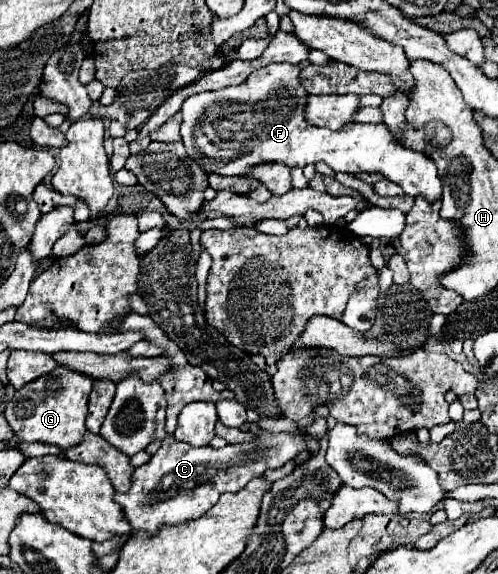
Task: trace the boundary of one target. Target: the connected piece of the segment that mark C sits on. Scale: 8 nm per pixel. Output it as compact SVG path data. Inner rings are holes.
M314 417L314 421L292 433L258 433L252 441L242 441L236 445L226 445L222 449L192 447L180 443L168 433L162 441L162 447L152 455L152 459L134 471L132 487L128 493L116 493L114 501L124 507L126 519L132 525L132 531L154 533L160 525L178 525L190 519L200 517L210 507L216 505L222 493L238 493L254 477L264 475L268 469L278 469L288 461L296 459L302 451L310 451L306 437L320 441L328 433L324 417Z

